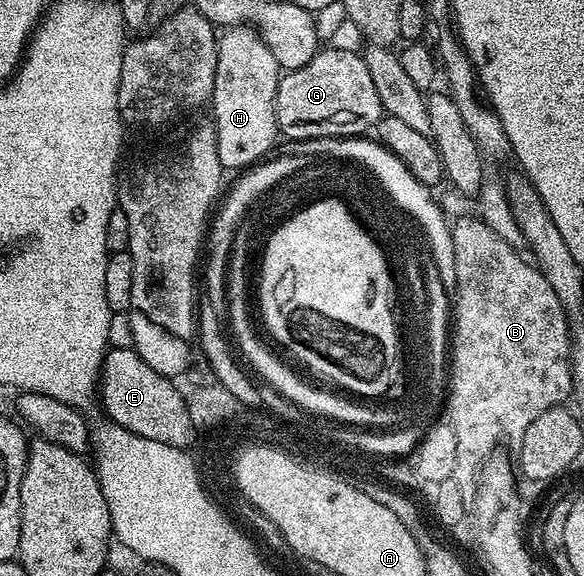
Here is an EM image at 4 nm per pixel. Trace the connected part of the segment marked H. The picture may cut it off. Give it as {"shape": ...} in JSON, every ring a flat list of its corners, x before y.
{"shape":[[230,26,223,32,226,33,218,36,212,127,223,169,246,170,257,165,265,157,262,155,273,146,274,139,279,139,274,99,284,72,278,67,272,50,268,50,266,43,253,28]]}

